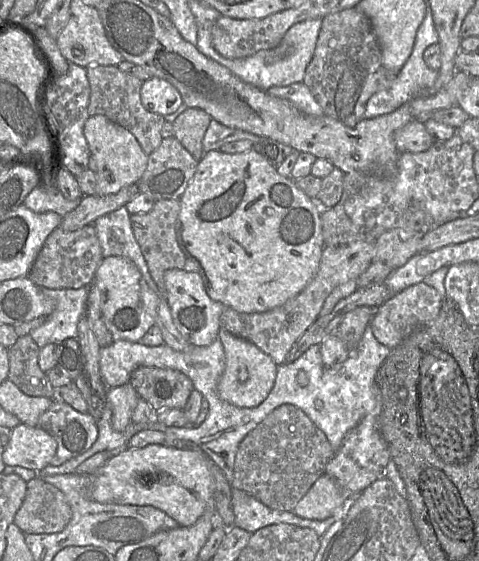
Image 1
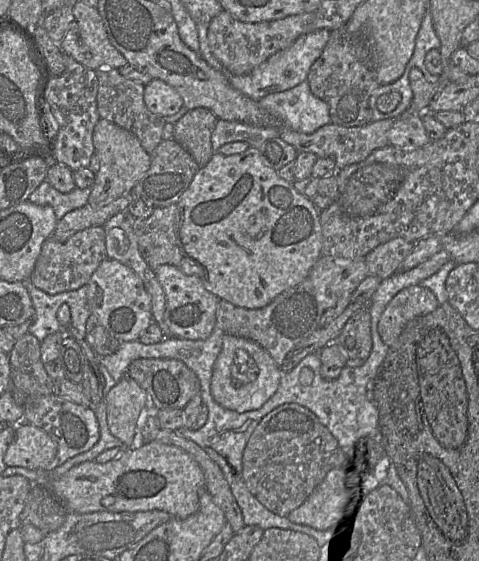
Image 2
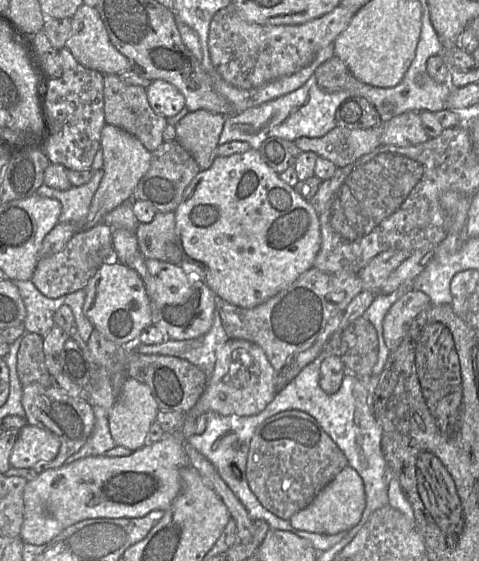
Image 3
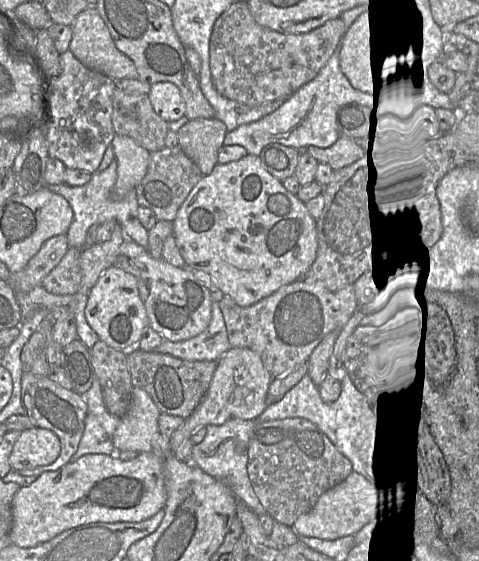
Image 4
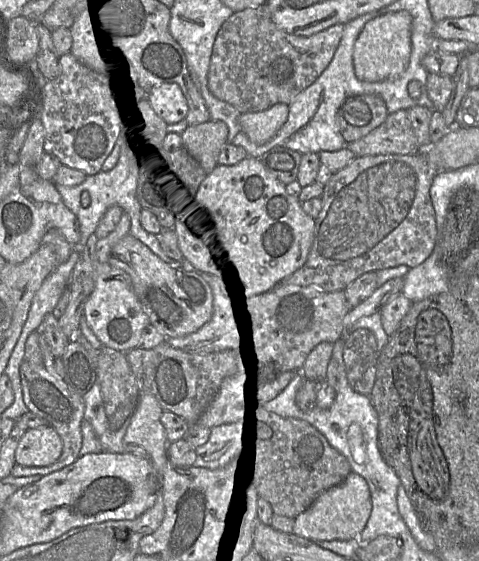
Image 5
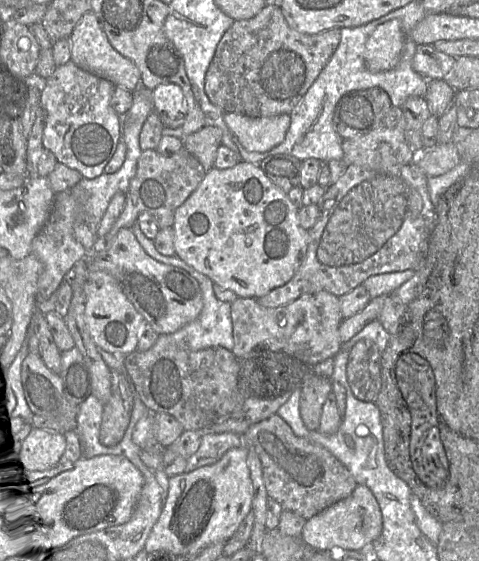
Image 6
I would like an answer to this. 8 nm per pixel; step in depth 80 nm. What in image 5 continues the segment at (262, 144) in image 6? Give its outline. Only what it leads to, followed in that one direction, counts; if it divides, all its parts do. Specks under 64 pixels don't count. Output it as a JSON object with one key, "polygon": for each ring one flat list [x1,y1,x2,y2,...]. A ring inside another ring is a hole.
{"polygon":[[278,103,262,112,242,113,239,124,250,141,257,145,267,143,288,119,289,107]]}

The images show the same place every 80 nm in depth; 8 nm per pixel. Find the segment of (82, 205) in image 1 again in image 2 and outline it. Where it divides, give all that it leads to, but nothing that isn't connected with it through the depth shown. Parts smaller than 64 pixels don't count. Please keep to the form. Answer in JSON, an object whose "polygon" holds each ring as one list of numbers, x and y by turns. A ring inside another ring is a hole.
{"polygon":[[130,192,100,208,94,208,87,203,81,208,68,212,62,219,58,220,50,237,62,243,81,230,92,226,103,226,111,217,127,210,134,200,136,199]]}

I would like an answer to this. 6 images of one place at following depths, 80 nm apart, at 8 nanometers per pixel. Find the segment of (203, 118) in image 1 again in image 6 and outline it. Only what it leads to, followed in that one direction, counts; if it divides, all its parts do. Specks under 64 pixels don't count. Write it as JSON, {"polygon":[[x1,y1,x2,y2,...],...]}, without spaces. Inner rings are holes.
{"polygon":[[205,125,183,138,183,148,195,156,208,172,214,168,218,148,222,145,222,130]]}

